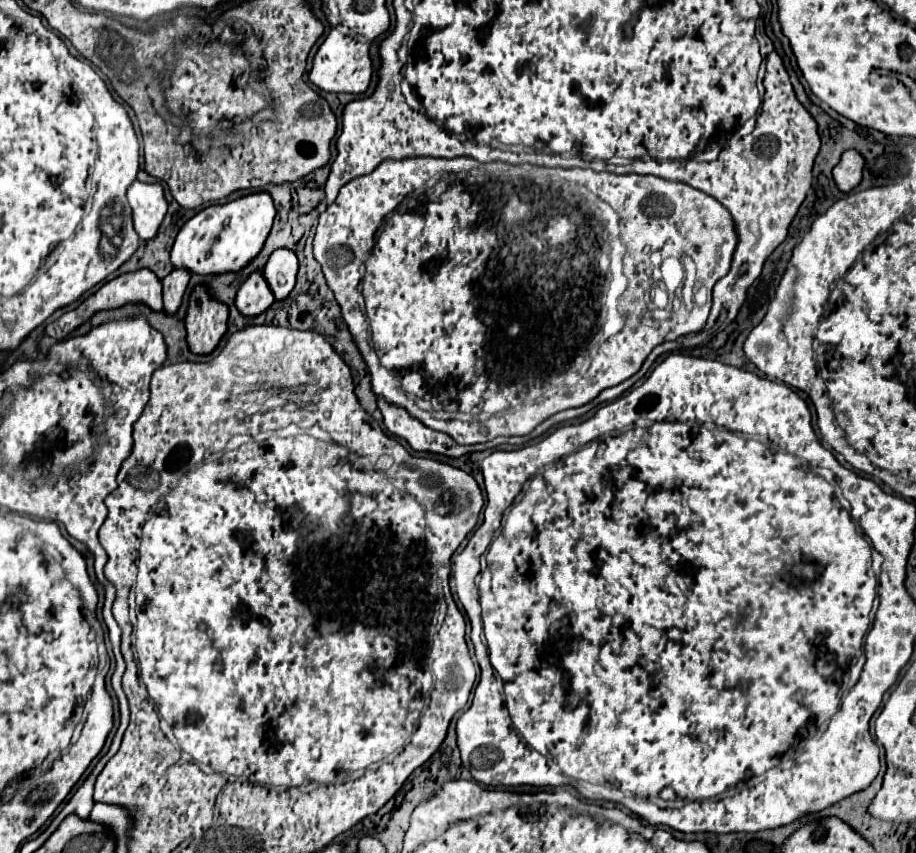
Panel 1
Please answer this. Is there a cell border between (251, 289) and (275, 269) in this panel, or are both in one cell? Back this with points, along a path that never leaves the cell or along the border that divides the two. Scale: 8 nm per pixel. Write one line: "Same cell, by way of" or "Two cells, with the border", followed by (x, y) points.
Two cells, with the border (262, 271), (264, 279), (268, 282), (268, 287), (272, 290), (272, 293), (274, 294), (275, 301)

